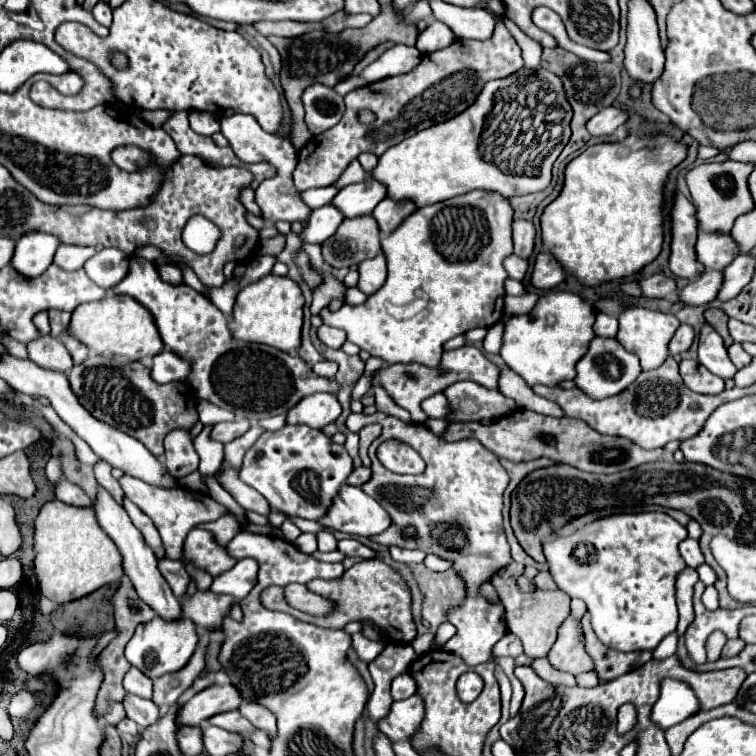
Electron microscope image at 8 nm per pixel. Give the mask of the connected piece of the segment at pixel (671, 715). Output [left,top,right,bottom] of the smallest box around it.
[650,679,698,731]

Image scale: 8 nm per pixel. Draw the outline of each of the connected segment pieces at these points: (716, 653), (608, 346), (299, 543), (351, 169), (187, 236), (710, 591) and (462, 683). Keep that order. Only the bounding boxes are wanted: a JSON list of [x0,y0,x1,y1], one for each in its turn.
[[706,631,728,663],[574,337,640,399],[294,533,318,553],[334,159,366,189],[182,215,220,255],[702,587,718,611],[456,671,484,703]]

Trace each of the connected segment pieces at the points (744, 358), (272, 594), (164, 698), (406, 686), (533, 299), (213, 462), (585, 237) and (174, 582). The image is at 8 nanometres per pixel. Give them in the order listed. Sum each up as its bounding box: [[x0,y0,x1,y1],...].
[[728,343,752,369],[262,559,416,643],[154,633,208,707],[393,671,416,700],[501,293,539,323],[194,427,222,475],[540,135,686,287],[158,557,190,597]]

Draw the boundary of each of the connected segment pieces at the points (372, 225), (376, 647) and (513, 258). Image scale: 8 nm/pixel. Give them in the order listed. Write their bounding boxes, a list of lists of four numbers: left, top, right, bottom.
[[322,217,380,267],[352,633,384,663],[504,255,528,281]]

